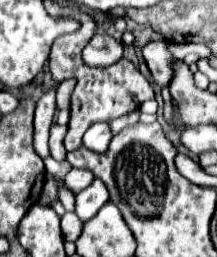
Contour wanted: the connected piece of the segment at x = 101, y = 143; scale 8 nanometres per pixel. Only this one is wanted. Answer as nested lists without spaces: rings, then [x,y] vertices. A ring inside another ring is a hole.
[[[101,121],[101,123],[93,123],[85,137],[83,137],[83,145],[91,151],[97,151],[97,153],[103,153],[107,147],[109,147],[109,141],[111,141],[113,133],[111,133],[111,127],[109,123]]]

